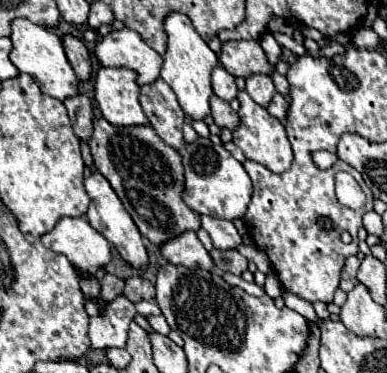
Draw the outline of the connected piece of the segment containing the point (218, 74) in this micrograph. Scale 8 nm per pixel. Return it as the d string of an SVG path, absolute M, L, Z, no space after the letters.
M217 65L213 69L213 75L211 75L211 83L213 83L213 91L217 97L221 97L223 101L233 101L237 97L237 85L235 85L235 77L223 67L223 65Z

